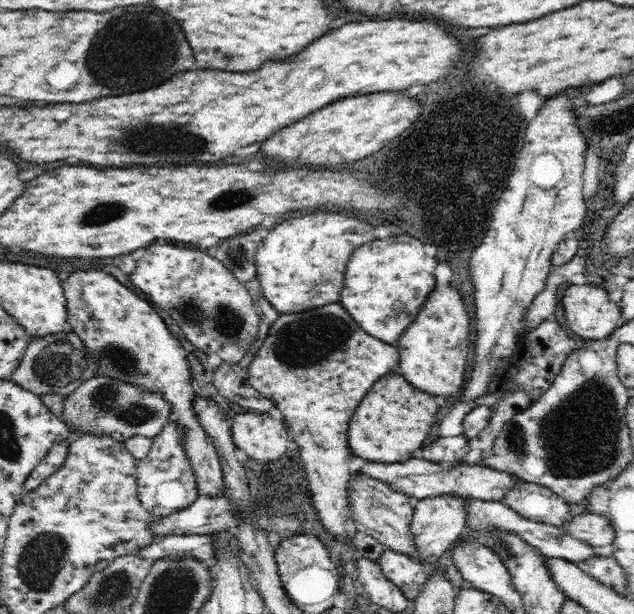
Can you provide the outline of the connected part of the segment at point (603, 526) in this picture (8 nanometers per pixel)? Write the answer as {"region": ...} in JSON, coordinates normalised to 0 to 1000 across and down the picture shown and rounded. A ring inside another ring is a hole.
{"region":[[[915,831],[904,836],[899,850],[891,862],[901,876],[920,881],[932,891],[954,891],[968,884],[972,870],[959,842]]]}

